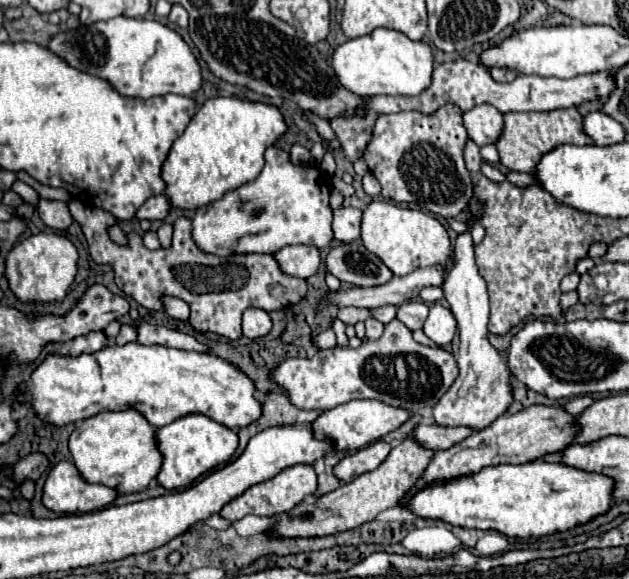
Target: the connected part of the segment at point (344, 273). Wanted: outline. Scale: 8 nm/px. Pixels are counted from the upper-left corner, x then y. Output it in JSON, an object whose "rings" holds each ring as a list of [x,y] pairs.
{"rings":[[[340,243],[330,249],[326,269],[342,283],[354,287],[374,287],[392,279],[392,271],[362,243]]]}

